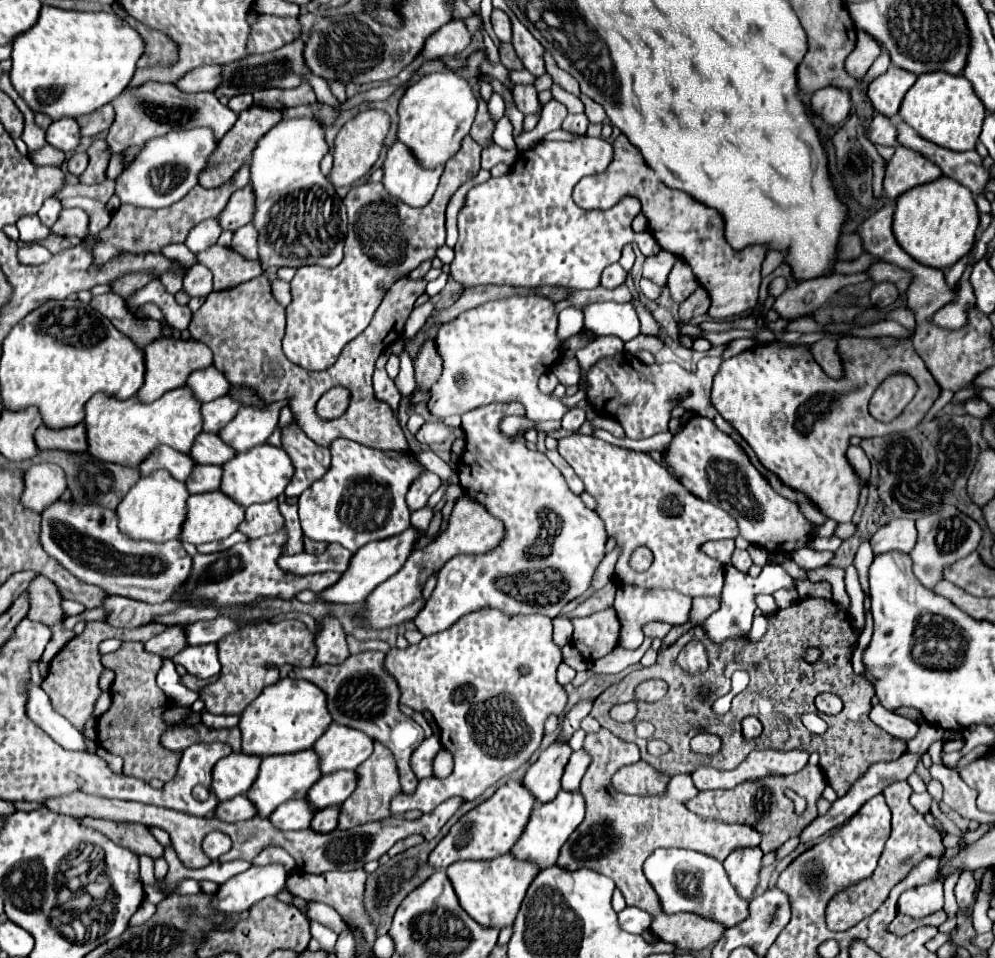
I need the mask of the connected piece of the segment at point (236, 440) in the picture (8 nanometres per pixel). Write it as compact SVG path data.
M270 403L266 409L240 407L238 415L218 433L234 451L248 451L262 445L278 427L278 411L284 403Z

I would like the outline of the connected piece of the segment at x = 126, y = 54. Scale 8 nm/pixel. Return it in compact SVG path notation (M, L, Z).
M44 5L34 29L20 33L12 41L10 81L16 93L26 101L26 105L34 113L44 113L52 121L58 121L62 117L80 117L92 113L100 105L110 103L130 83L136 69L136 61L140 59L142 51L142 37L112 11L82 13Z

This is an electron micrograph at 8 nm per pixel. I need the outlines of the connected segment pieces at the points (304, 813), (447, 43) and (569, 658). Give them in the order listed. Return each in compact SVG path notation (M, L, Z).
M292 799L282 803L270 817L268 821L278 827L280 831L298 831L298 829L308 829L314 813L310 811L308 803L304 799Z
M452 19L426 39L426 43L420 51L420 57L424 57L424 59L440 59L446 55L454 57L468 47L470 37L472 35L466 31L464 23L458 19Z
M572 645L562 647L562 655L564 655L564 661L566 661L572 669L576 669L576 671L584 671L584 669L588 669L584 657L582 657L582 655L572 647Z

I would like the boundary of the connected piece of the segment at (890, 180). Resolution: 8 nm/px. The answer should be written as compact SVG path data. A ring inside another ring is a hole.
M898 145L894 157L886 165L884 193L890 201L894 201L908 189L936 181L938 177L942 177L942 171L932 161L926 161L912 149L902 149Z

